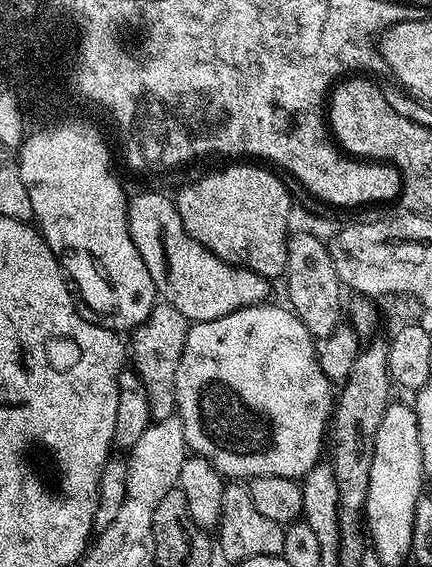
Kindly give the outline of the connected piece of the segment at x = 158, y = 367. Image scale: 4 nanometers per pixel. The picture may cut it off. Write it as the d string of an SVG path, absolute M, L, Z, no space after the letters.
M158 302L138 328L132 329L131 368L141 377L145 390L149 393L152 411L158 417L172 416L175 412L175 374L177 363L183 354L183 342L187 342L190 321L175 306Z

